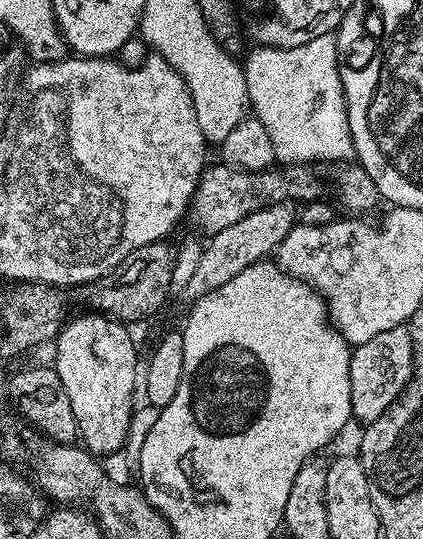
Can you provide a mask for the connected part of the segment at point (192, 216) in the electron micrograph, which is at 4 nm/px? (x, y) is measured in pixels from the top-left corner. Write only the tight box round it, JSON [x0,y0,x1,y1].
[187,161,379,236]

